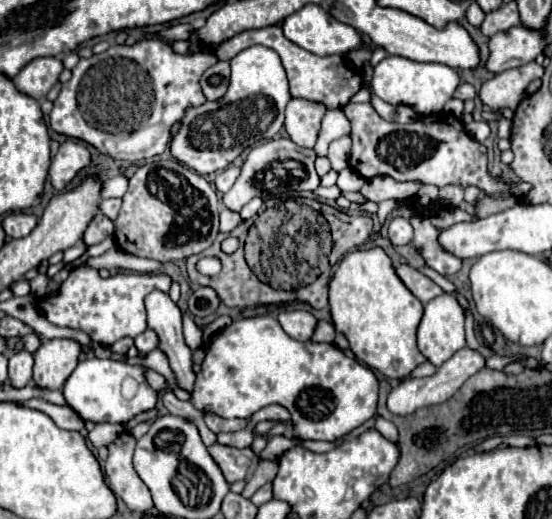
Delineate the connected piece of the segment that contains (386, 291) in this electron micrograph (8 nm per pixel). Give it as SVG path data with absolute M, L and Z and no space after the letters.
M373 247L355 251L339 261L329 283L329 305L335 329L339 329L347 337L357 361L381 371L387 379L405 379L417 365L427 361L425 355L417 349L417 327L423 317L423 303L415 299L415 295L411 295L411 291L407 291L403 281L395 275L395 269L391 267L391 261L383 249Z

